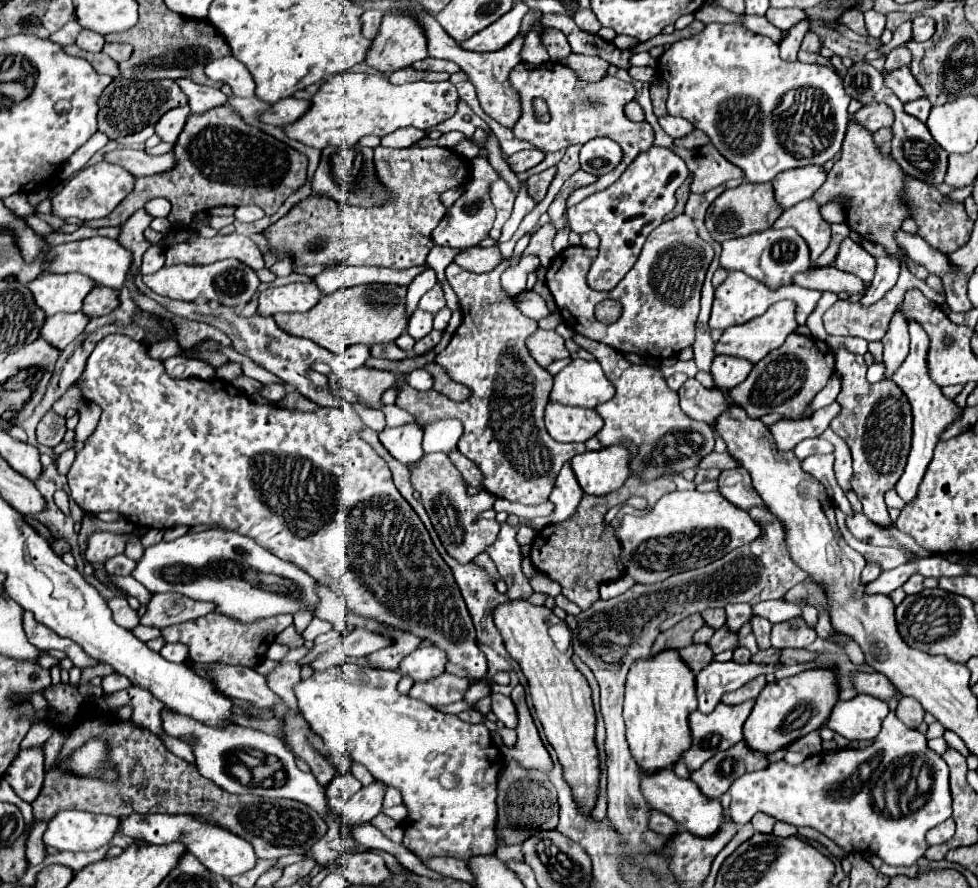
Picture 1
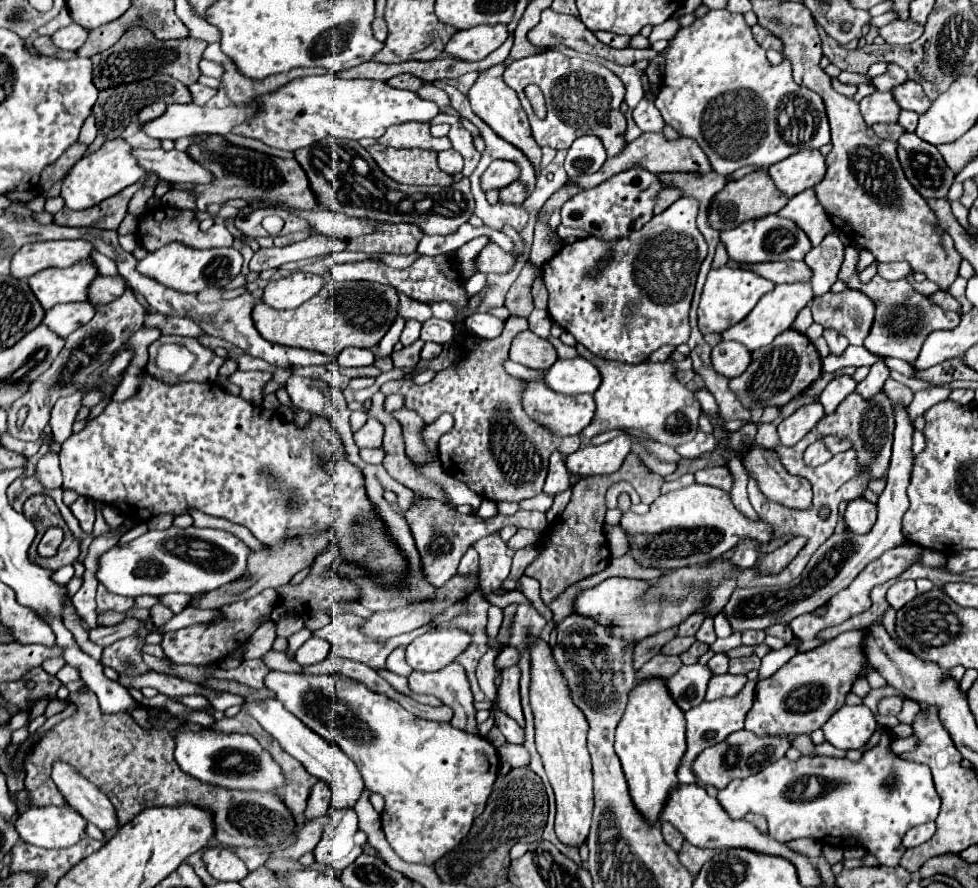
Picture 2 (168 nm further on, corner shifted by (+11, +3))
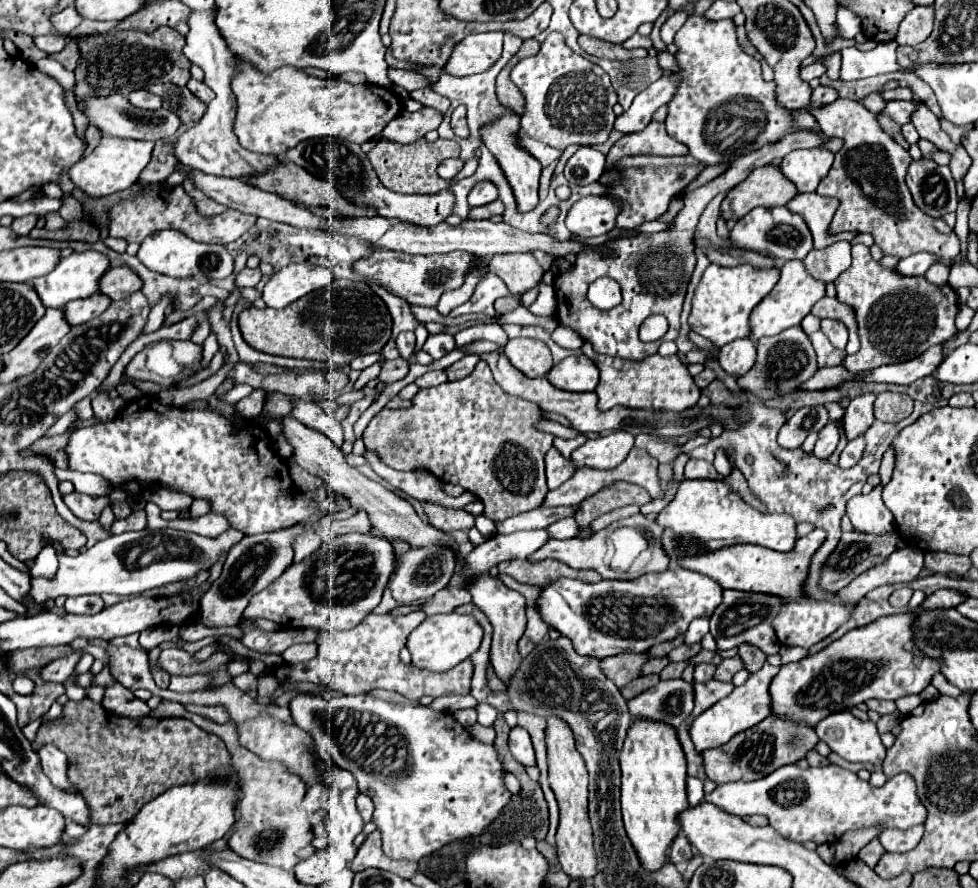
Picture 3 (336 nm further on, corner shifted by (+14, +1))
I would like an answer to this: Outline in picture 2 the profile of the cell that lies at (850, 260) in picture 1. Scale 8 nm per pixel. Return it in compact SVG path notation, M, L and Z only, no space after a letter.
M847 246L845 248L845 258L843 258L843 264L841 264L841 270L839 270L839 278L843 282L847 282L849 288L857 288L863 294L867 294L877 306L875 324L873 324L871 334L867 336L867 340L863 344L869 352L879 354L879 356L901 358L909 364L915 364L915 358L921 352L921 344L925 342L929 332L955 328L959 324L961 318L959 318L957 312L943 312L939 306L931 304L923 294L915 292L907 280L889 282L889 280L883 280L881 276L875 276L875 280L871 280L867 284L861 284L857 272L855 272L857 260L859 260L859 250L853 248L853 246Z

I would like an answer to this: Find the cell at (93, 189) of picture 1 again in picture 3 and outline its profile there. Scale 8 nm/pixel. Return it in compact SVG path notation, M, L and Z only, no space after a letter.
M102 136L100 144L88 156L84 156L76 166L70 168L70 178L76 188L84 190L90 196L108 196L108 194L126 190L138 182L140 172L150 162L152 148L154 148L154 142L136 142L126 138Z

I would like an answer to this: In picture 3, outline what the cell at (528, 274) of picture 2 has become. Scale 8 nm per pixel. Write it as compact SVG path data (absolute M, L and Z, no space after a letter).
M514 296L498 298L498 300L494 302L494 308L496 308L496 314L498 314L498 316L502 316L502 314L506 314L506 312L512 312L516 306L518 306L518 300L516 300Z

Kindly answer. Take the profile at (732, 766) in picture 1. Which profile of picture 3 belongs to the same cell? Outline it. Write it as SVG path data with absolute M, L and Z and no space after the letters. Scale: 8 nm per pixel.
M770 714L760 726L752 726L752 730L744 730L744 734L736 734L728 746L718 746L712 750L704 750L704 768L708 774L708 780L716 784L736 782L736 780L756 780L772 774L772 770L778 770L786 764L796 764L798 760L806 758L810 750L818 744L818 736L814 726L804 726L802 722L782 720Z

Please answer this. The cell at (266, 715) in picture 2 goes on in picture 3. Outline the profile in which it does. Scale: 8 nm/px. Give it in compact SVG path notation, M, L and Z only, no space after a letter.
M332 766L332 780L326 784L328 786L328 800L326 800L326 830L328 838L334 840L340 856L344 858L346 864L352 862L356 856L356 846L354 838L362 832L364 820L356 810L356 796L358 796L358 786L352 774L346 770L340 770Z

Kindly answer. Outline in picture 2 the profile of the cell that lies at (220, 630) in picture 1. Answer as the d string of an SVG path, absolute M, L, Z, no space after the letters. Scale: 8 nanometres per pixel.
M267 588L261 594L257 594L255 598L237 600L233 604L219 608L221 618L217 618L217 620L199 622L199 624L193 624L193 626L175 630L175 632L165 632L163 642L161 642L165 656L169 656L177 664L203 664L203 662L217 662L219 658L233 654L263 624L263 618L275 610L277 598L279 598L277 592Z

